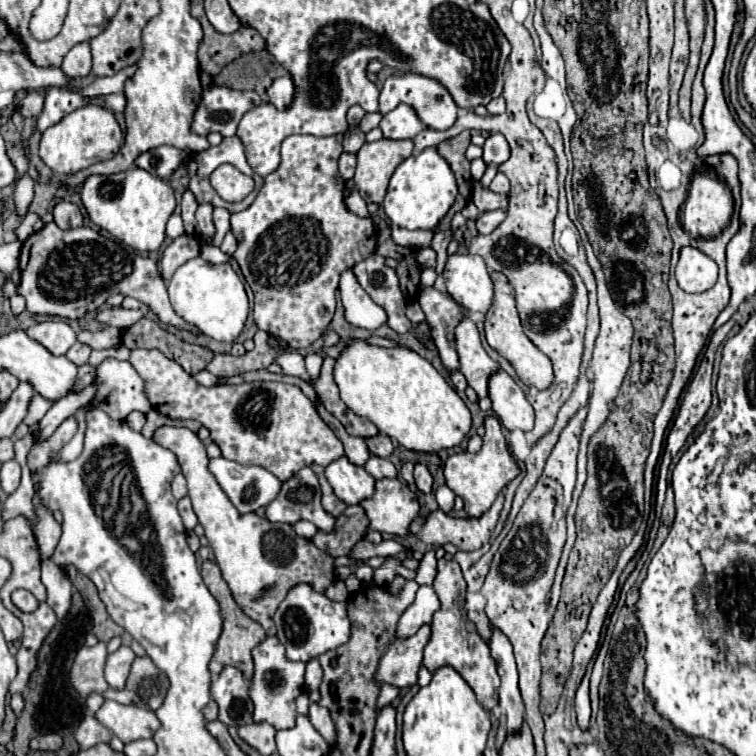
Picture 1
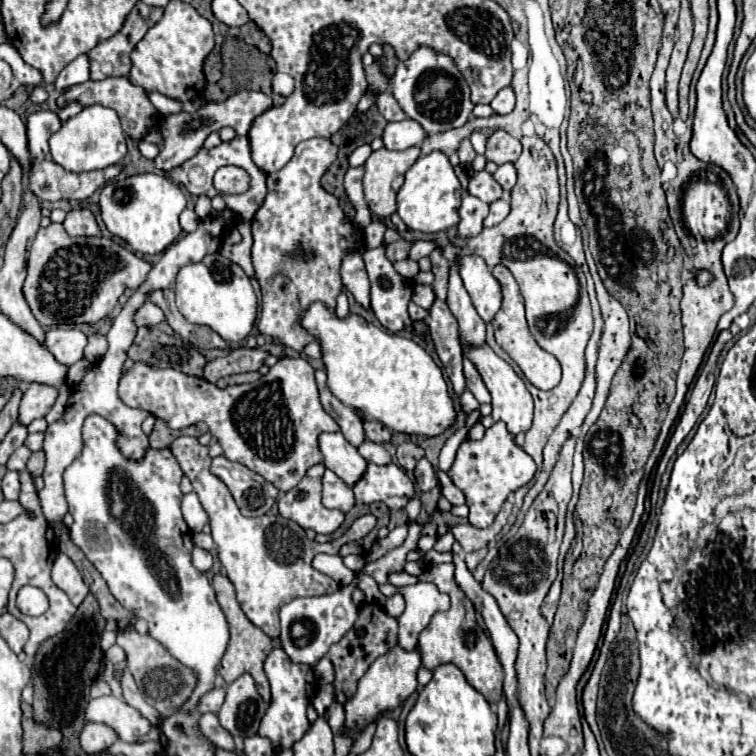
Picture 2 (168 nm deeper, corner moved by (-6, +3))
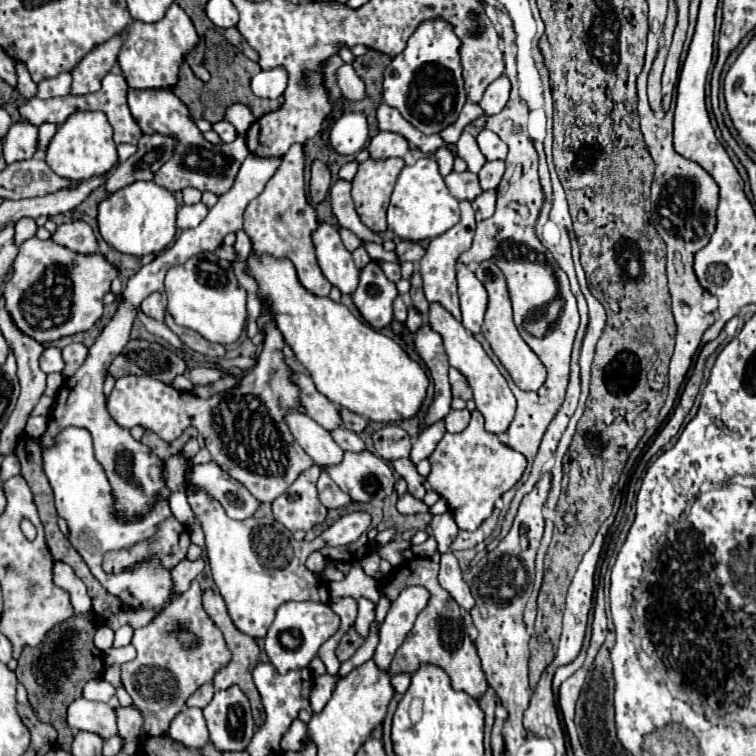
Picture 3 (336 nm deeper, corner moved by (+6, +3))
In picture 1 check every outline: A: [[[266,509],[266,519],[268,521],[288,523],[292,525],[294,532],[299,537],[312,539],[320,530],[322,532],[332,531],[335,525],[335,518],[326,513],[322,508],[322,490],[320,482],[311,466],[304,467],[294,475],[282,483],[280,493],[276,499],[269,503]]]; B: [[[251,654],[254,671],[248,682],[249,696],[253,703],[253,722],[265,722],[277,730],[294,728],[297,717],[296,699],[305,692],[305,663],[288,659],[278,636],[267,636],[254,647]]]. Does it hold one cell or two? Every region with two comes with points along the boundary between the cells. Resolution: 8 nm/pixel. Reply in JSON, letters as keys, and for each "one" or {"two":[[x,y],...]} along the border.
{"A":{"two":[[292,525],[296,521],[304,519],[309,520],[318,530]]},"B":"one"}

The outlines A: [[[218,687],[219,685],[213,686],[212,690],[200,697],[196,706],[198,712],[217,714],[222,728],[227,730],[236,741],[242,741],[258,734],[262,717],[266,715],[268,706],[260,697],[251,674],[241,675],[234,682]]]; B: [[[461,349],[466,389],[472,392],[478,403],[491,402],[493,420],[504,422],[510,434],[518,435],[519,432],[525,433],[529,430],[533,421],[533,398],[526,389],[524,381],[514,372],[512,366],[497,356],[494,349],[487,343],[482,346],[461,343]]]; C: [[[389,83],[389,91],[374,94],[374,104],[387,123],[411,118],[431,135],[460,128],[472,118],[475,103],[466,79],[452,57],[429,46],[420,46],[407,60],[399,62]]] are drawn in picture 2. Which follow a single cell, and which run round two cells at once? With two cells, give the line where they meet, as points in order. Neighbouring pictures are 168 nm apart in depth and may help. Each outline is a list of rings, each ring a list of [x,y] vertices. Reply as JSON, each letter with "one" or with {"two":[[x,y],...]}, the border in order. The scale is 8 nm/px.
{"A":{"two":[[224,685],[224,698],[217,713]]},"B":{"two":[[463,359],[466,358],[478,372],[490,395],[491,401]]},"C":{"two":[[390,90],[399,107],[408,117]]}}

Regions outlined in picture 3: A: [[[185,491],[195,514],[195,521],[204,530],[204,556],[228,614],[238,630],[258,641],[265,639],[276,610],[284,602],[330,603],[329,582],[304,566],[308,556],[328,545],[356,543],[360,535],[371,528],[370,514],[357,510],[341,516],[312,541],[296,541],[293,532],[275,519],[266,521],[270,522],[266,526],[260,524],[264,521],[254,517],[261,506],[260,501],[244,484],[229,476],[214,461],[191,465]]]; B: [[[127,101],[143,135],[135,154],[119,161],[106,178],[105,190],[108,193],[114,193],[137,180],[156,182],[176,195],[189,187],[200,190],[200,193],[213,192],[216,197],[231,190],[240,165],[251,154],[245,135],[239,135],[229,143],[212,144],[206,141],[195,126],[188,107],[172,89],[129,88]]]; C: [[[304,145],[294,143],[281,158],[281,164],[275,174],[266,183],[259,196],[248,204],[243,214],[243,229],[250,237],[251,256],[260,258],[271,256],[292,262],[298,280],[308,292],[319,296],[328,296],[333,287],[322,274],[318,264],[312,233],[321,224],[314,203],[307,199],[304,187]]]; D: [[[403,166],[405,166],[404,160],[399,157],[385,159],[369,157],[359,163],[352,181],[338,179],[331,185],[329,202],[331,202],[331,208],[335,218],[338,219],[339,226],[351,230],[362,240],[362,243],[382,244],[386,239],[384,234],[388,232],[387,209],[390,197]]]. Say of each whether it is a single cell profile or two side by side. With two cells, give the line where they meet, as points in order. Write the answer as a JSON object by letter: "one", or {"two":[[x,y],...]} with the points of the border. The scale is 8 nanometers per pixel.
{"A":{"two":[[187,483],[194,483],[211,495],[229,517],[244,519],[253,516]]},"B":{"two":[[143,134],[168,133],[177,138],[173,154],[152,175],[153,180]]},"C":"one","D":{"two":[[351,181],[350,194],[358,217],[372,230],[383,234]]}}

